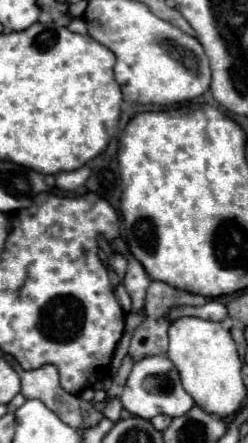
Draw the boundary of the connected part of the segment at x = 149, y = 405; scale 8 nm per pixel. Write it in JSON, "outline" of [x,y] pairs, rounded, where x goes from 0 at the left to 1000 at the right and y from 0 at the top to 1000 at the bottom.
{"outline":[[[589,804],[556,813],[516,849],[484,903],[516,930],[589,948],[621,944],[629,935],[669,935],[685,944],[742,939],[782,916],[774,894],[734,876],[726,844],[677,804]]]}

